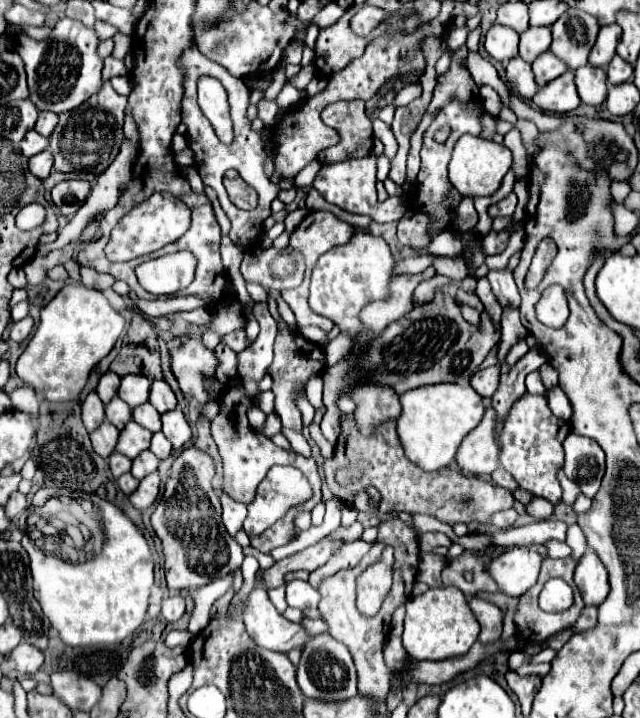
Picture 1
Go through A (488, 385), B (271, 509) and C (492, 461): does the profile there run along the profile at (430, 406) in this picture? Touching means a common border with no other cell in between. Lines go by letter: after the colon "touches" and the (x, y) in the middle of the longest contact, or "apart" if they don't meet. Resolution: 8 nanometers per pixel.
A: touches (477, 392)
B: apart
C: touches (468, 432)

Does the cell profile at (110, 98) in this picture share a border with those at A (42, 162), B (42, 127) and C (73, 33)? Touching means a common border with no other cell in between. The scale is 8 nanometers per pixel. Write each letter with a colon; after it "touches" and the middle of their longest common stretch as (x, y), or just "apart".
A: touches (53, 158)
B: touches (54, 127)
C: touches (82, 103)

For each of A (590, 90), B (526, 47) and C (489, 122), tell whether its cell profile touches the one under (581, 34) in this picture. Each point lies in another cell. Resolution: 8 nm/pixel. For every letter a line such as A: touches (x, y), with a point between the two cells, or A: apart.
A: touches (579, 66)
B: touches (551, 37)
C: apart

